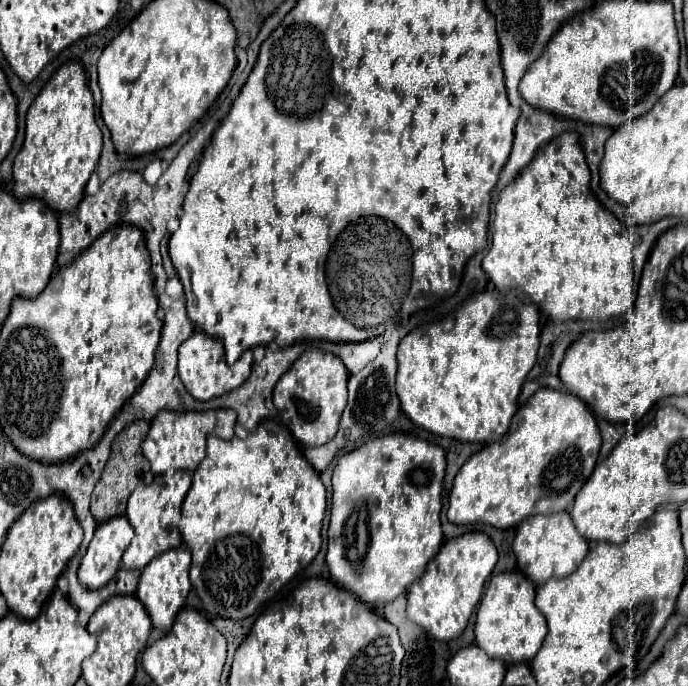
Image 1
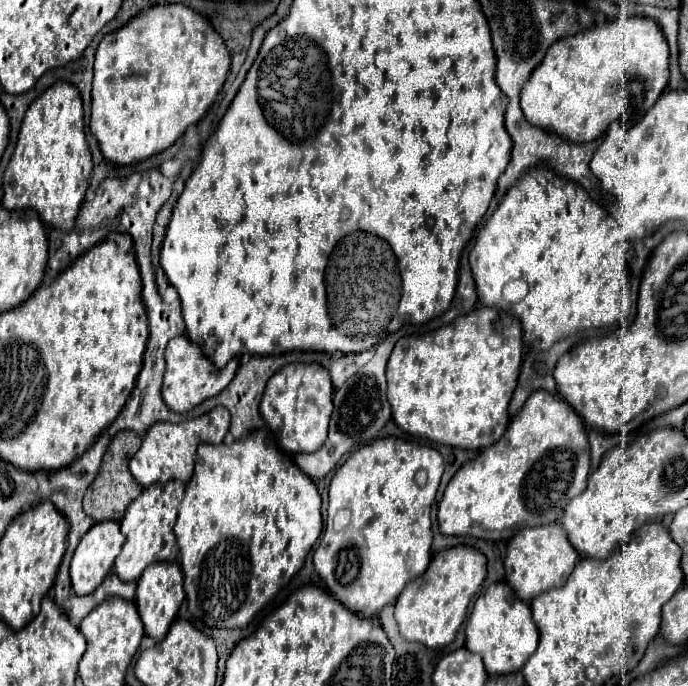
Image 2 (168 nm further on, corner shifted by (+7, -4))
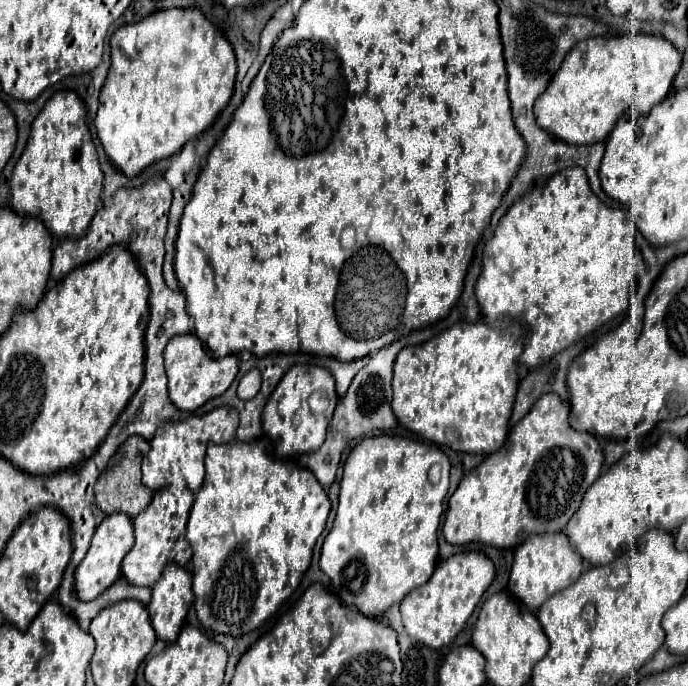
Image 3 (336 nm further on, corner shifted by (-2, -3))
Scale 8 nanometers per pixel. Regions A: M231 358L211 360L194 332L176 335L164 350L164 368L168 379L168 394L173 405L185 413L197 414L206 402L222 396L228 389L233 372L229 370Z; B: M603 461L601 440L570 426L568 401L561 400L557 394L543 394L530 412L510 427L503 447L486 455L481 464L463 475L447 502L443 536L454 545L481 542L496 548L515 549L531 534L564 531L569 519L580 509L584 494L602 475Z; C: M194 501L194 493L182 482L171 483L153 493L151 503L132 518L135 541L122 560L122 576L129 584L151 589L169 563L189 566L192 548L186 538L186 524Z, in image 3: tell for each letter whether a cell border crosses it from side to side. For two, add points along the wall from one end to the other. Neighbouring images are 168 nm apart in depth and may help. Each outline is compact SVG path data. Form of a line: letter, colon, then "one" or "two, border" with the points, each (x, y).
A: one
B: one
C: one

